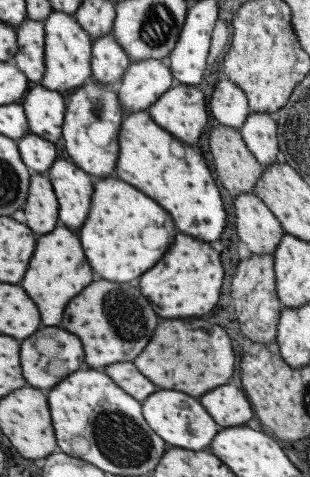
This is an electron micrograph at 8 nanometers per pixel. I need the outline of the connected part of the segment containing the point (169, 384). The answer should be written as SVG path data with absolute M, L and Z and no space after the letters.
M164 320L156 326L150 342L132 362L136 370L152 384L166 390L178 390L200 396L210 388L226 384L234 372L234 352L228 334L206 320Z

